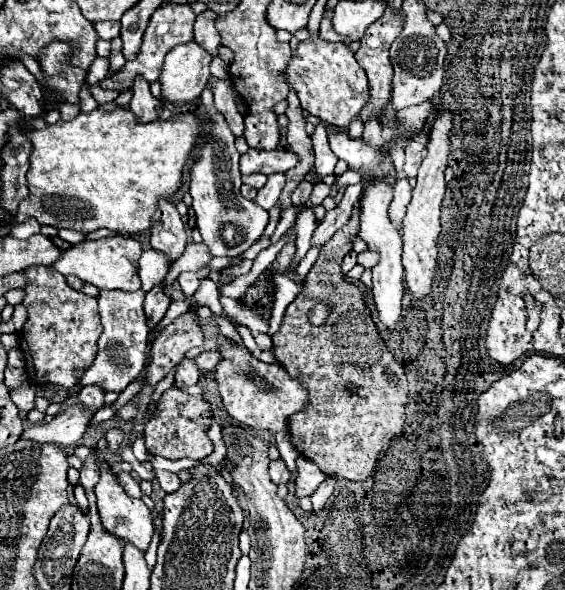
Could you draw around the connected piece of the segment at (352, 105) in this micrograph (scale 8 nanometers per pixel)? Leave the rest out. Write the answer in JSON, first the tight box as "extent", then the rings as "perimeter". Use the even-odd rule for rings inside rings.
{"extent":[285,37,369,127],"perimeter":[[[321,37],[305,39],[299,43],[285,72],[305,73],[304,78],[301,73],[295,76],[297,78],[297,97],[301,99],[301,107],[305,111],[319,117],[325,123],[347,127],[369,101],[367,75],[361,69],[361,65],[355,61],[353,51],[349,51],[345,43],[329,43]],[[299,79],[307,80],[307,83],[299,85]]]}

